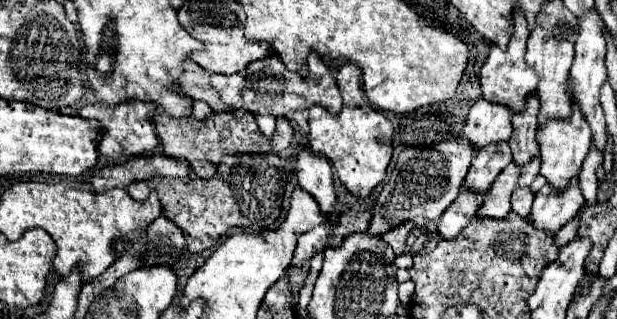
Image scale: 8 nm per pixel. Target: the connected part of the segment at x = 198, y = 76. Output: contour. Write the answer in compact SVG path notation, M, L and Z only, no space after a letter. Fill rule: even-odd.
M194 61L184 63L184 91L192 93L194 99L206 101L212 107L212 111L216 111L216 113L234 111L234 107L226 105L220 99L218 91L210 85L210 73L204 71L200 65L196 65Z

